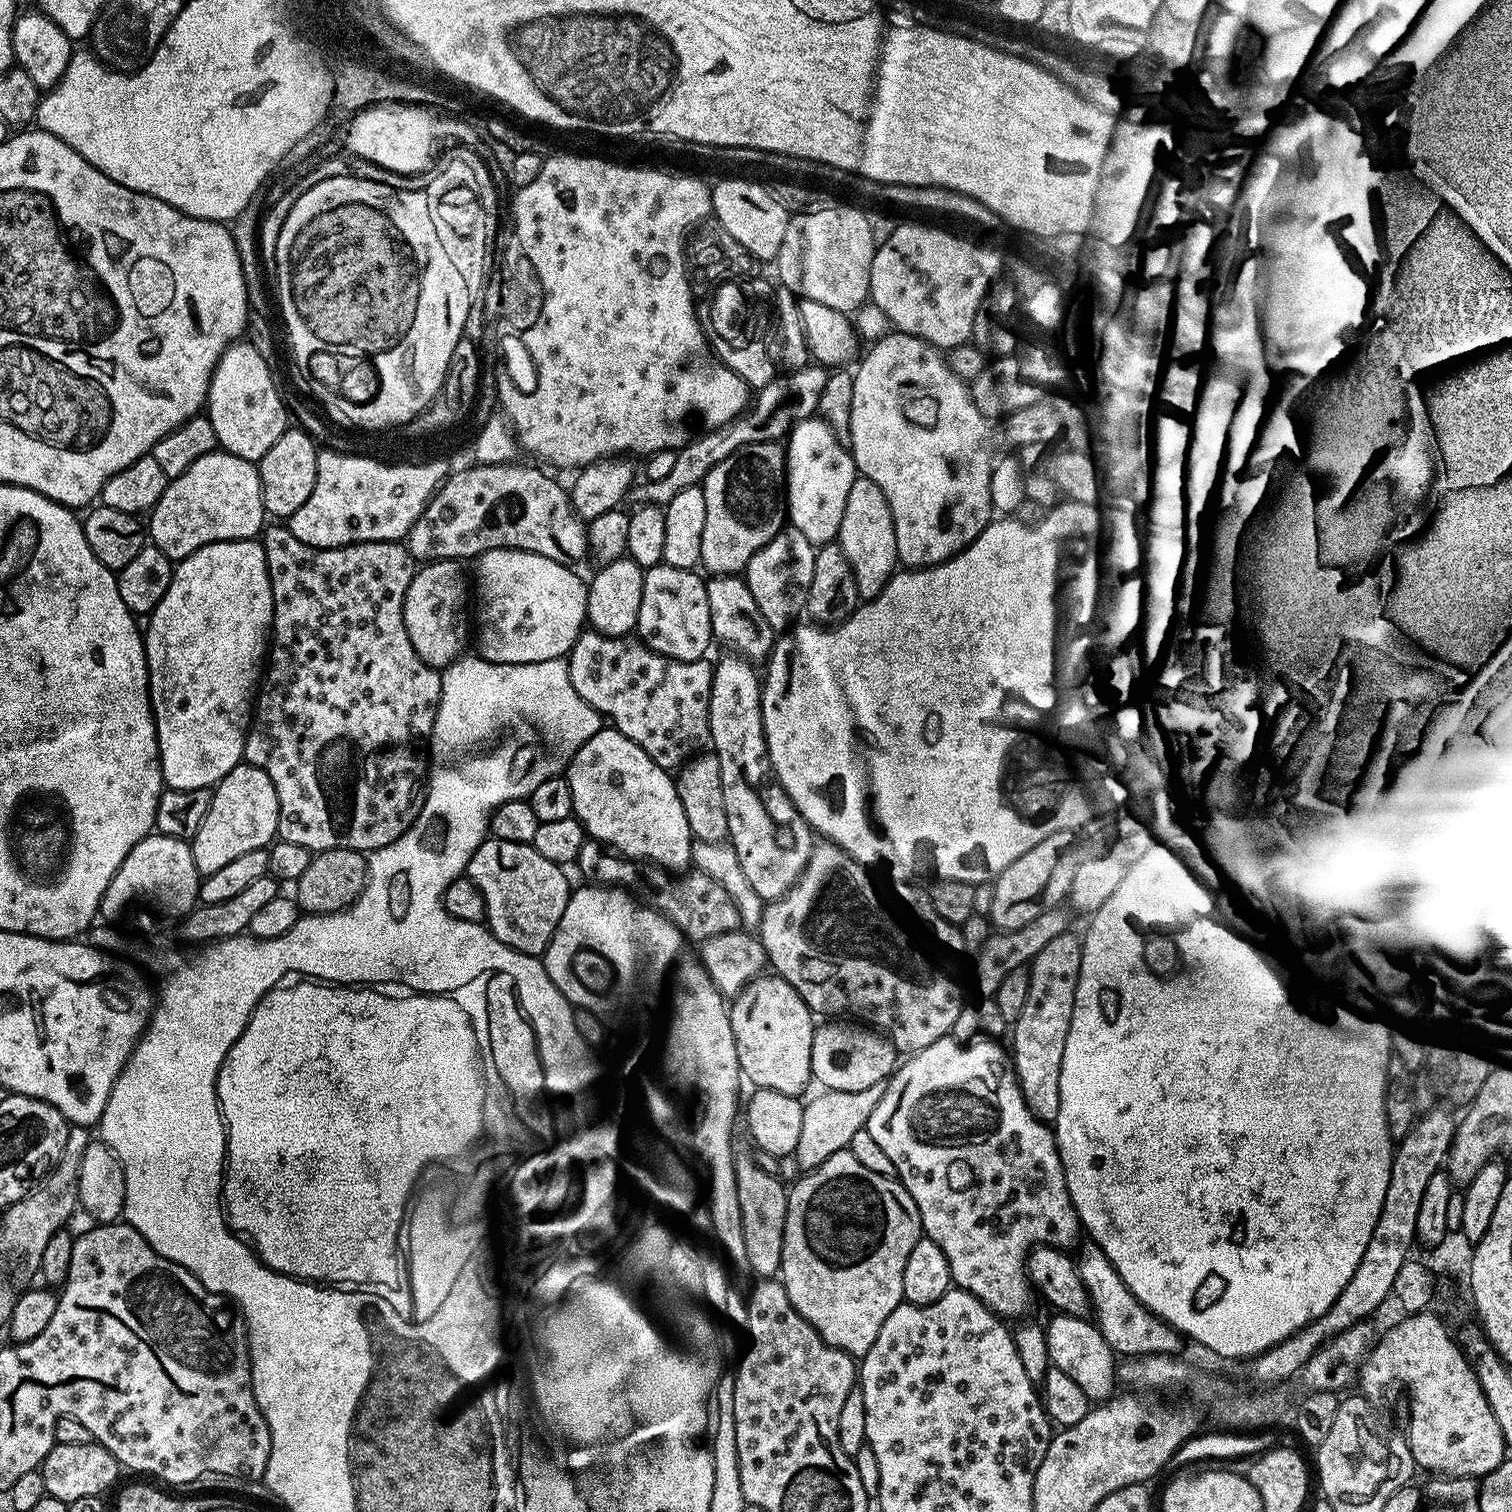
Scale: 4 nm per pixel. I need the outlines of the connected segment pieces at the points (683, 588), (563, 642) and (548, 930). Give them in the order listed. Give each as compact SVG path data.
M663 562L647 569L635 631L642 643L659 656L682 662L705 659L704 651L707 650L708 643L713 643L714 640L705 577L699 571L675 568Z
M517 548L483 552L475 564L474 600L480 603L480 613L474 616L474 640L480 643L480 659L491 664L533 664L567 657L586 624L588 590L585 581L580 581L567 564Z
M486 838L478 846L478 850L474 850L466 874L474 882L474 886L482 890L482 898L486 902L488 931L493 932L506 946L540 958L547 952L548 944L554 938L554 930L558 922L562 922L562 914L566 914L570 887L568 888L568 876L564 872L567 871L561 865L550 862L550 858L542 858L542 854L538 854L538 850L534 850L531 844Z

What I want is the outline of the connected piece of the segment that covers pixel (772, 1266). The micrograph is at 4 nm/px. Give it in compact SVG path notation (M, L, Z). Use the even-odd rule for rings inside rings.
M737 1155L734 1165L738 1206L742 1206L742 1234L746 1238L746 1258L749 1269L760 1278L775 1277L779 1273L782 1262L782 1238L786 1226L788 1188L780 1185L775 1175L762 1170L751 1155Z

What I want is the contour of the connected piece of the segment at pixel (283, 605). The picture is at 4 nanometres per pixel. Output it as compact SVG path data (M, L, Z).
M280 522L269 523L263 529L262 543L272 587L272 631L266 671L254 701L252 723L244 737L244 760L266 770L266 774L270 774L270 782L274 782L274 790L278 794L276 835L279 839L306 846L314 854L335 848L371 854L402 838L424 805L426 788L422 781L426 776L426 757L430 752L442 694L440 672L418 658L418 650L411 645L410 636L406 634L406 622L402 618L406 590L416 576L418 561L408 553L403 543L394 540L347 544L341 548L315 548L306 542L298 542L290 529Z

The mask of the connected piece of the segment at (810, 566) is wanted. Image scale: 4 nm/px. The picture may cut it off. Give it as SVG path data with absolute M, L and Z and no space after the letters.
M785 526L778 534L774 534L774 538L770 538L770 542L766 542L766 546L762 546L762 550L758 550L745 566L742 579L748 583L748 589L754 596L762 618L766 618L772 629L787 629L797 619L795 616L805 611L810 582L814 579L816 549L817 545L802 538L796 528Z

